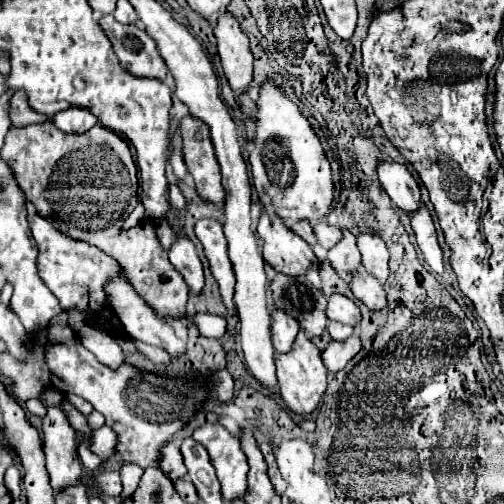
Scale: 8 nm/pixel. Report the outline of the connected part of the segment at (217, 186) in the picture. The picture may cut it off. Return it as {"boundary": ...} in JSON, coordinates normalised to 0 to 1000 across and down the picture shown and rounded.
{"boundary":[[[377,226],[357,238],[357,254],[365,274],[365,321],[389,361],[389,381],[405,397],[440,409],[444,373],[437,361],[437,329],[425,310],[413,254],[401,238]]]}

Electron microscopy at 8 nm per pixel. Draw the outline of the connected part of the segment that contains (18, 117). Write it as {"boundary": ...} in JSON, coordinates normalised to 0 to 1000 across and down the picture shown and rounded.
{"boundary":[[[32,183],[20,194],[16,234],[20,234],[20,246],[32,250],[32,254],[44,254],[44,250],[56,250],[56,246],[79,246],[79,242],[95,238],[91,230],[79,230],[71,222],[63,222],[63,214],[56,214],[56,202],[48,198],[48,183]]]}

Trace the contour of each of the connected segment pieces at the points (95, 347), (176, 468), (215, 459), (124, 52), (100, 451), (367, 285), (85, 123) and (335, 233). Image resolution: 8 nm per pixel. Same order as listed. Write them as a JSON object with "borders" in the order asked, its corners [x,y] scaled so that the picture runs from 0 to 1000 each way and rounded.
{"borders":[[[[175,643],[163,647],[163,651],[155,655],[155,663],[159,663],[163,683],[167,683],[202,722],[210,722],[210,726],[222,730],[222,734],[234,734],[234,730],[238,730],[238,718],[246,718],[246,702],[242,702],[238,687],[230,683],[230,675],[226,675],[218,663],[198,659],[198,655],[190,655],[190,651],[175,647]]],[[[333,877],[317,889],[317,913],[313,913],[313,929],[337,948],[349,952],[357,944],[369,944],[369,925],[361,917],[361,901],[357,889],[345,877]]],[[[405,837],[381,857],[381,869],[397,877],[429,929],[429,944],[440,960],[444,992],[464,992],[468,984],[484,984],[488,976],[488,905],[476,889],[476,873],[456,861],[440,841]]],[[[202,32],[198,52],[226,91],[246,139],[270,151],[302,151],[325,159],[333,131],[317,111],[310,83],[270,48],[238,48],[226,32]]],[[[202,845],[194,857],[183,861],[183,897],[190,897],[202,913],[226,905],[234,885],[234,865],[218,845]]],[[[714,528],[694,556],[694,571],[706,591],[714,591],[734,615],[754,615],[766,607],[766,579],[758,563],[726,540],[722,528]]],[[[135,214],[127,222],[115,222],[107,234],[103,234],[107,250],[119,254],[123,262],[151,262],[151,266],[163,266],[167,258],[175,258],[179,250],[190,250],[190,230],[183,230],[179,222],[171,222],[167,214]]],[[[631,437],[623,448],[623,468],[631,476],[631,484],[647,496],[655,496],[659,484],[667,484],[667,476],[675,472],[675,452],[671,448],[655,448],[647,437]]]]}

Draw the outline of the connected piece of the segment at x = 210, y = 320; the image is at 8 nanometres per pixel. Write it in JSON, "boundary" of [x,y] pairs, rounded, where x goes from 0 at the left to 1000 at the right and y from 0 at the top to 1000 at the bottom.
{"boundary":[[[385,623],[381,635],[393,643],[397,659],[413,671],[440,671],[448,663],[448,635],[421,623]]]}

